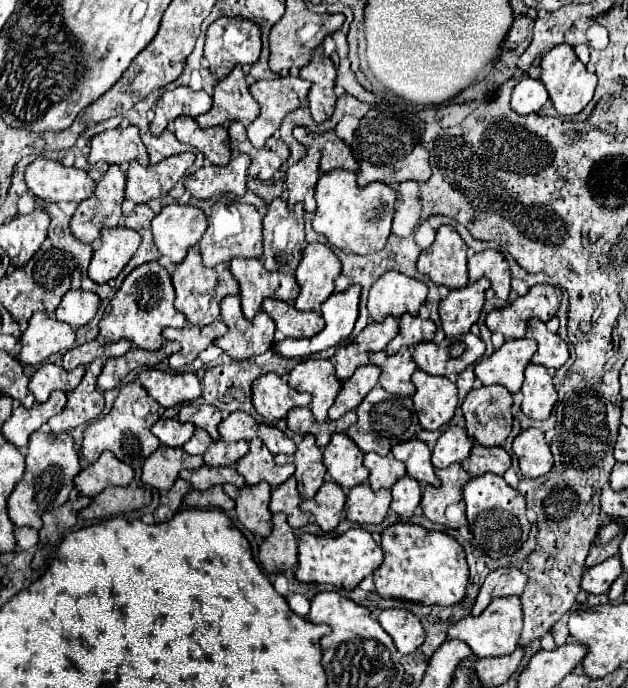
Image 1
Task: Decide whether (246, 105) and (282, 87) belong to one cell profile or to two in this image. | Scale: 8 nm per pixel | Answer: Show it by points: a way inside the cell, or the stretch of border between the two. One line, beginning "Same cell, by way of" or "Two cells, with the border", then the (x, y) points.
Two cells, with the border (247, 127), (258, 118), (261, 112), (260, 105), (250, 94), (249, 87)

